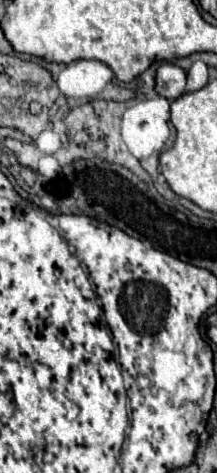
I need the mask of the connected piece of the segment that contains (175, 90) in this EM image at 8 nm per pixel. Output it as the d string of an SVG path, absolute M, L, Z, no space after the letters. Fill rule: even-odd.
M162 64L156 74L156 92L168 100L176 100L186 92L186 72L176 64Z

